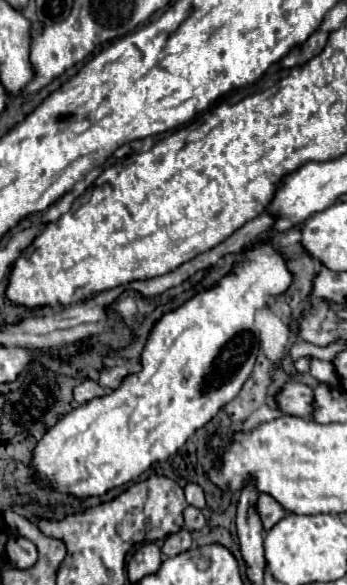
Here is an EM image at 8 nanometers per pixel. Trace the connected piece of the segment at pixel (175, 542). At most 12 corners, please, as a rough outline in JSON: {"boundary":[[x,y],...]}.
{"boundary":[[185,528],[165,538],[165,556],[177,556],[191,548],[191,534]]}

